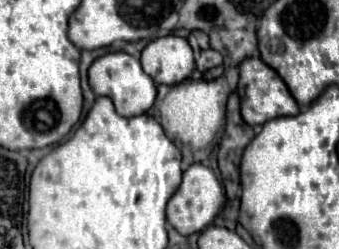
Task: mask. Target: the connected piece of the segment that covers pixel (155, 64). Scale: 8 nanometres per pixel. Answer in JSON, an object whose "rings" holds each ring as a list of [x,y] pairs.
{"rings":[[[159,37],[141,51],[141,67],[155,83],[175,85],[191,75],[195,67],[193,51],[183,37]]]}

